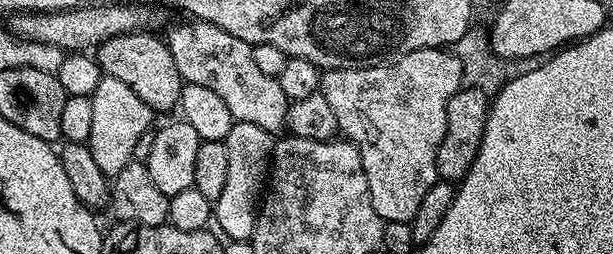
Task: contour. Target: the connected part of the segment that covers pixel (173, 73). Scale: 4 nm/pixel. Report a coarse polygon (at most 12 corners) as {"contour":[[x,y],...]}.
{"contour":[[154,32],[96,48],[106,76],[129,83],[152,112],[173,111],[185,82]]}

